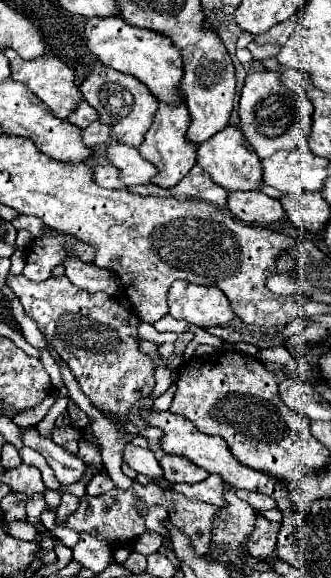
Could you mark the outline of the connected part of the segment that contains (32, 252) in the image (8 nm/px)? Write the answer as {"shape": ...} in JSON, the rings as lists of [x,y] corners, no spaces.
{"shape":[[[47,230],[43,238],[35,238],[27,246],[27,264],[23,268],[23,274],[31,282],[43,282],[51,278],[51,270],[61,264],[61,258],[65,258],[65,250],[73,250],[73,254],[85,258],[85,262],[93,262],[93,246],[81,244],[69,234]]]}

